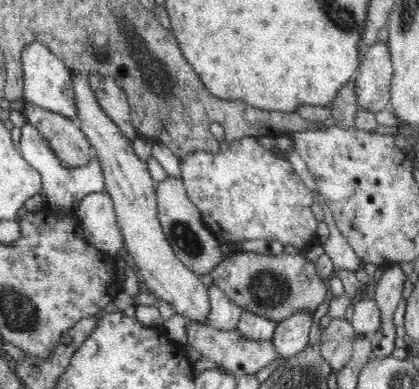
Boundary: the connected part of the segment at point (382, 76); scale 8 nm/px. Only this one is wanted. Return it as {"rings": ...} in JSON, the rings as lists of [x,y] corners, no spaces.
{"rings":[[[378,40],[364,49],[360,58],[358,73],[353,78],[357,106],[374,114],[390,102],[389,86],[393,75],[388,46]]]}

